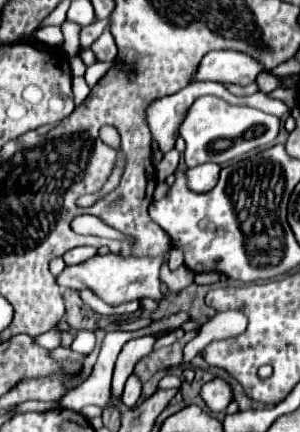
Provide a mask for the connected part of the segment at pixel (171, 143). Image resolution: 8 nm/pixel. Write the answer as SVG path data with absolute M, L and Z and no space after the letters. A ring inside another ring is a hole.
M203 81L203 83L189 83L179 93L155 99L147 107L147 123L151 137L159 143L163 153L175 147L175 139L179 135L179 123L185 119L187 109L193 105L193 101L201 95L217 95L225 101L229 99L229 93L223 89L223 85Z

